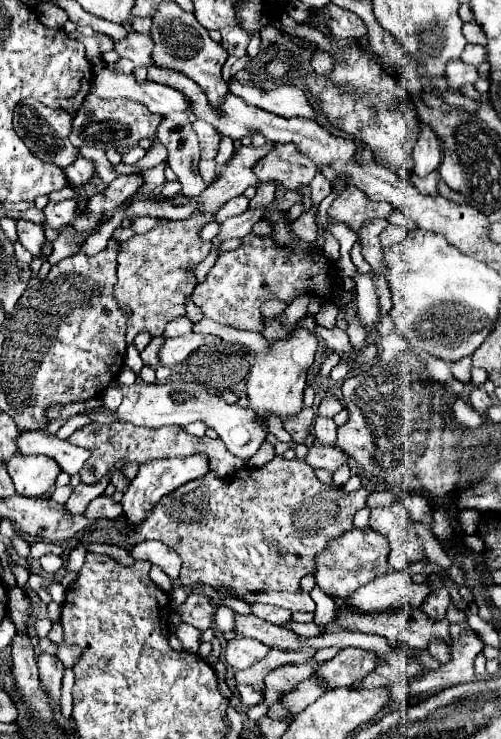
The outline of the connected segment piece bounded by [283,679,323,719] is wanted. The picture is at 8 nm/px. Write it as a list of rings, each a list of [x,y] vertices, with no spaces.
[[[305,679],[303,683],[299,683],[291,693],[287,693],[283,697],[285,709],[291,715],[289,719],[293,719],[295,715],[299,715],[307,705],[315,703],[319,695],[323,695],[323,687],[319,687],[317,683],[311,683],[311,679]]]

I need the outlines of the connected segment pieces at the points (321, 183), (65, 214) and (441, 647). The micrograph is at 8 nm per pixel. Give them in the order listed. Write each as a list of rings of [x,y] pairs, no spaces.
[[[321,171],[315,175],[313,181],[311,181],[311,194],[312,194],[312,204],[315,205],[315,223],[319,227],[317,214],[318,206],[327,195],[332,191],[331,183]]]
[[[67,199],[61,203],[53,203],[49,201],[47,207],[43,209],[45,227],[51,227],[55,231],[61,231],[63,227],[67,227],[71,223],[71,219],[75,219],[77,215],[77,201],[75,199]]]
[[[433,639],[433,641],[427,645],[427,649],[429,649],[429,653],[431,653],[437,661],[445,661],[447,655],[449,655],[449,645],[447,645],[445,641],[441,641],[441,639]]]

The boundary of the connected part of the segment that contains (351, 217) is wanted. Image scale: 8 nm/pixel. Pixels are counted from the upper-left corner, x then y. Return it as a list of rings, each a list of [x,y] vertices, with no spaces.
[[[347,185],[343,193],[331,203],[329,217],[343,221],[349,229],[359,231],[367,221],[373,219],[389,219],[393,213],[391,203],[385,201],[371,201],[363,191],[353,185]]]

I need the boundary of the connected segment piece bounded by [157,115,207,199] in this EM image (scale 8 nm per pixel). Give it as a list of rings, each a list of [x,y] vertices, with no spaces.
[[[165,115],[157,127],[157,139],[167,147],[167,163],[175,171],[181,183],[181,195],[195,199],[207,189],[197,165],[199,165],[199,141],[187,115]]]

